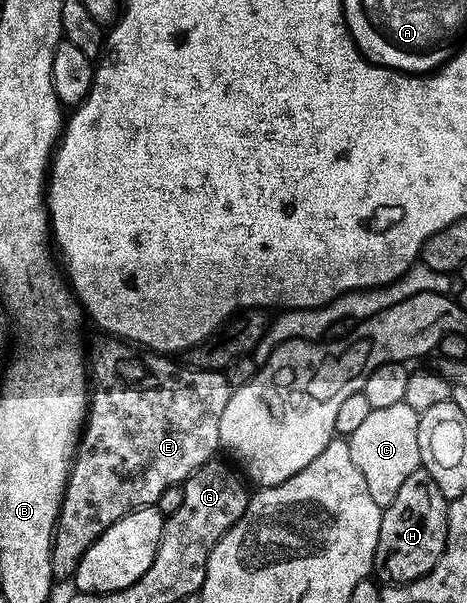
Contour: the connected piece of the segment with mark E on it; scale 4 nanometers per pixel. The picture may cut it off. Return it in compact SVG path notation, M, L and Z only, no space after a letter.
M122 339L103 340L107 341L89 353L87 415L51 539L51 576L56 582L74 578L81 555L117 519L134 509L155 505L161 499L161 491L182 485L216 456L220 448L221 415L233 392L226 372L178 365L175 362L178 360L170 356L140 351Z

